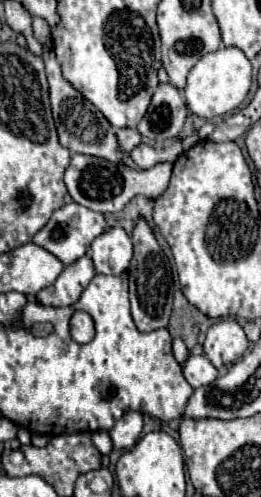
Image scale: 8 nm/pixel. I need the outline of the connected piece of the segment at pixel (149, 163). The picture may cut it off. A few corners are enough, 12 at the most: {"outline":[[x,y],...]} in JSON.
{"outline":[[141,143],[129,155],[139,169],[173,163],[181,143],[155,149]]}

